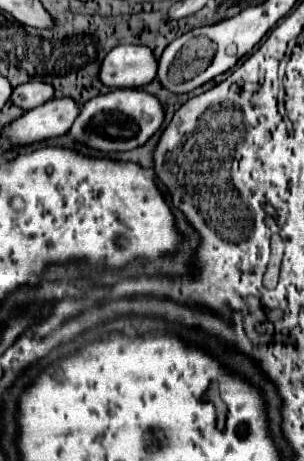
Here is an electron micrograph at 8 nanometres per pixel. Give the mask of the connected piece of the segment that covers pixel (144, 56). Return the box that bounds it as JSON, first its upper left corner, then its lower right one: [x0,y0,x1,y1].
[98,46,156,88]

